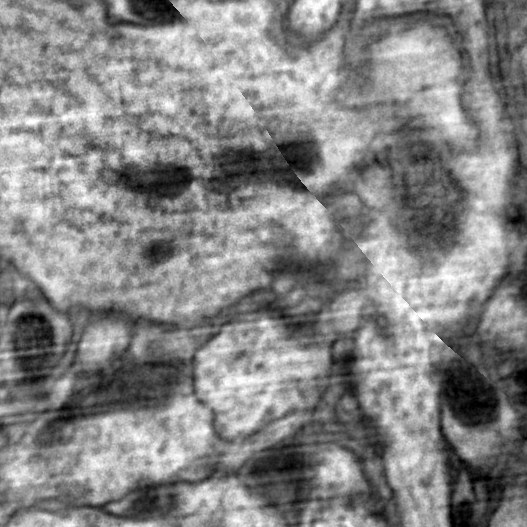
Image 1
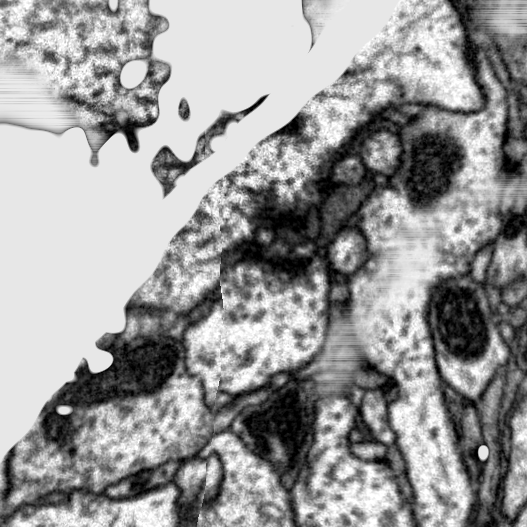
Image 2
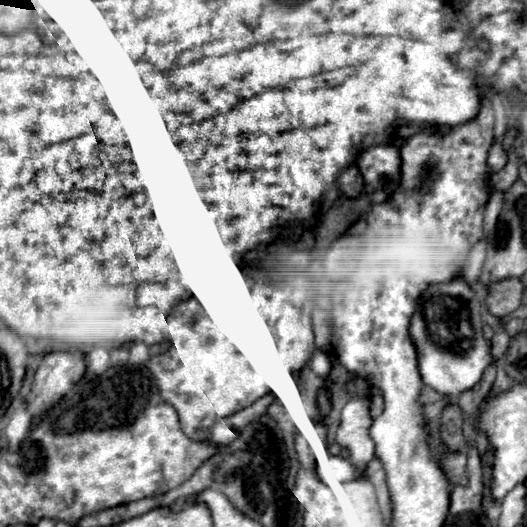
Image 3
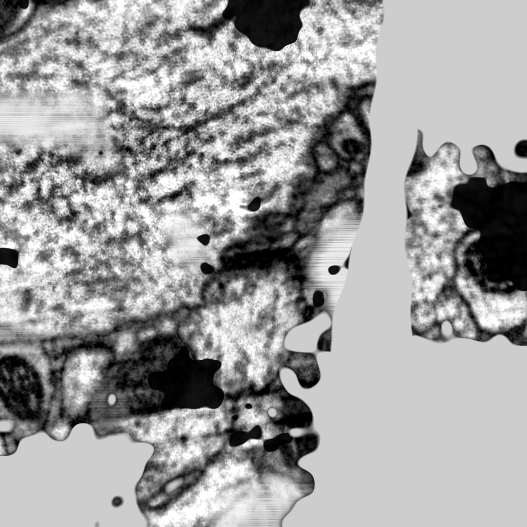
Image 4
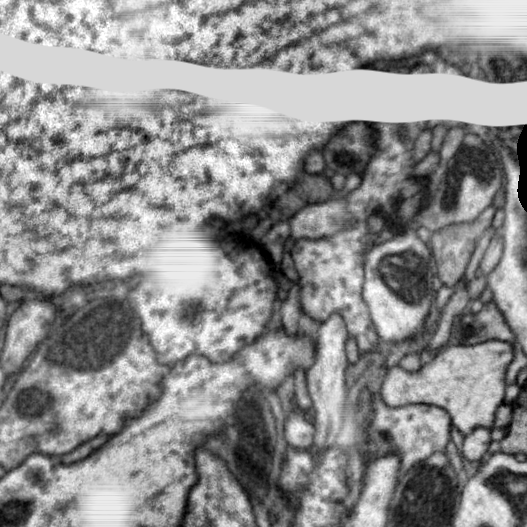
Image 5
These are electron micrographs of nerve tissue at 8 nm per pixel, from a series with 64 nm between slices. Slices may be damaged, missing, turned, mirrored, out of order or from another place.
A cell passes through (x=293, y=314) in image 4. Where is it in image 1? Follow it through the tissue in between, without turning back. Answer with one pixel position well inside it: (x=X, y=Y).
(x=261, y=367)

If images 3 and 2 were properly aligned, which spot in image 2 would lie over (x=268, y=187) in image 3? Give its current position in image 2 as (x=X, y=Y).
(x=270, y=173)

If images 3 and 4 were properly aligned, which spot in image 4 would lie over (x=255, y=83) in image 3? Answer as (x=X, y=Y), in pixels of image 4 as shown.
(x=199, y=82)

